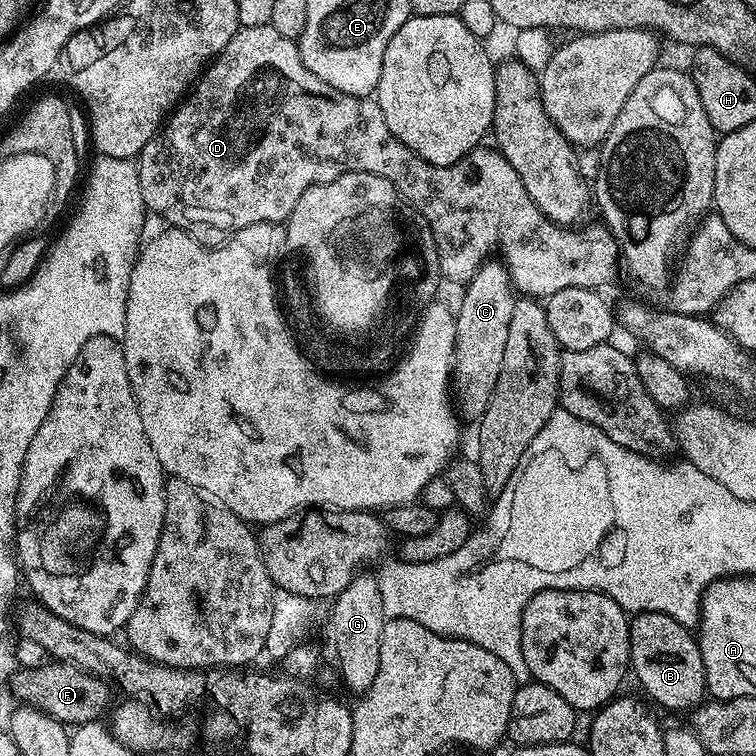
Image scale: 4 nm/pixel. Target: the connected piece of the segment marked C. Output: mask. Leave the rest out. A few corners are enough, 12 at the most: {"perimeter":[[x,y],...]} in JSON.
{"perimeter":[[489,259],[456,318],[455,403],[479,421],[518,299]]}

